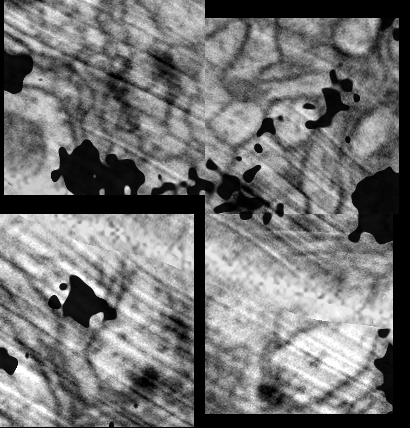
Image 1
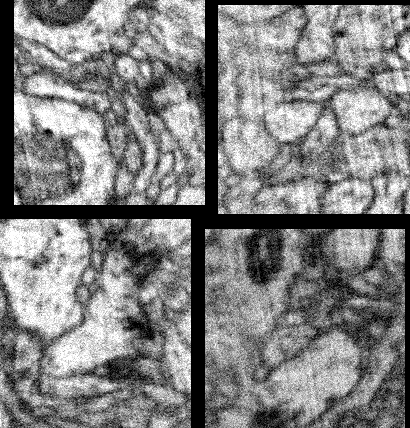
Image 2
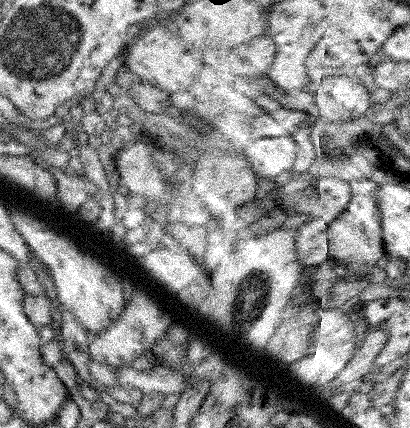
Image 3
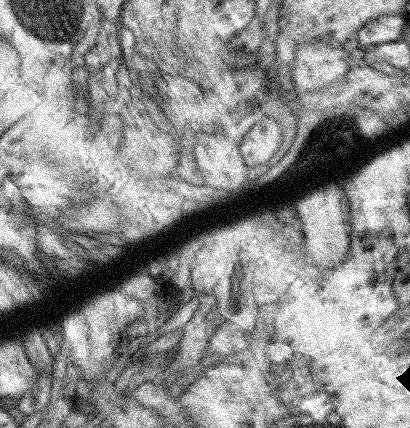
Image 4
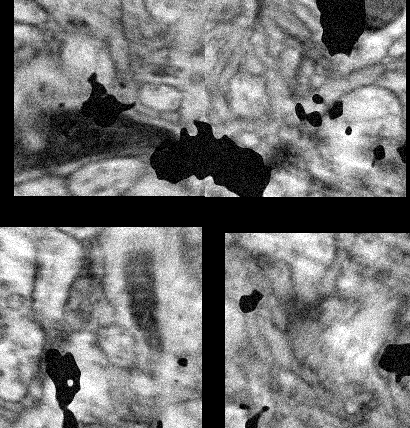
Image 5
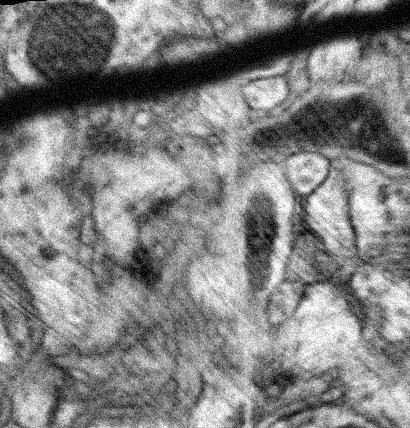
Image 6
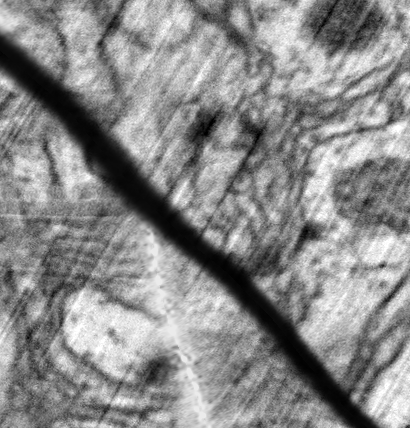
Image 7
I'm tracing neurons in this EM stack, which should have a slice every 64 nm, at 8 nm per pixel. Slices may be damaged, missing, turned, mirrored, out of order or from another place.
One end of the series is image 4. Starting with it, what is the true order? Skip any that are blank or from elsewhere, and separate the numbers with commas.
4, 5, 6, 3, 2, 7, 1

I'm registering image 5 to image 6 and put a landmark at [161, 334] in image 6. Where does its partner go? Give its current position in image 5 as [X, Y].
[281, 376]

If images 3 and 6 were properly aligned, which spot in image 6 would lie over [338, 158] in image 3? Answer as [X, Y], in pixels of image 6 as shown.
[322, 131]

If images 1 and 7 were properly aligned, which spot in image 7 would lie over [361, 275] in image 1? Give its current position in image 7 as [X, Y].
[24, 261]

